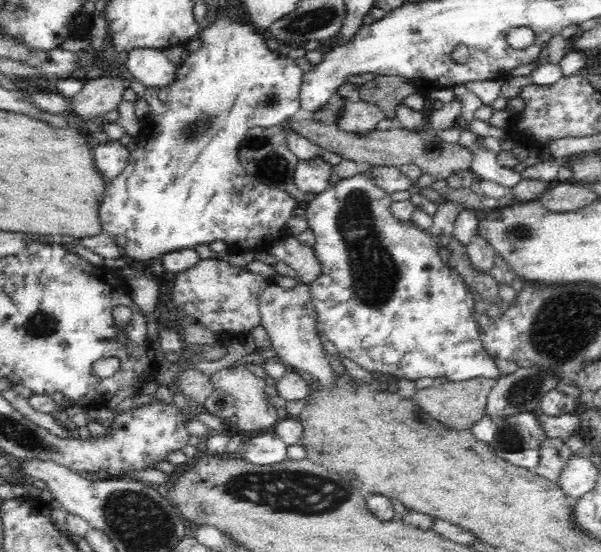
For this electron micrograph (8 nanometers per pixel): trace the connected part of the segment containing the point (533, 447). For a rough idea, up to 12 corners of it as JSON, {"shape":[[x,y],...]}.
{"shape":[[536,413],[484,415],[470,431],[486,449],[534,471],[548,439]]}

